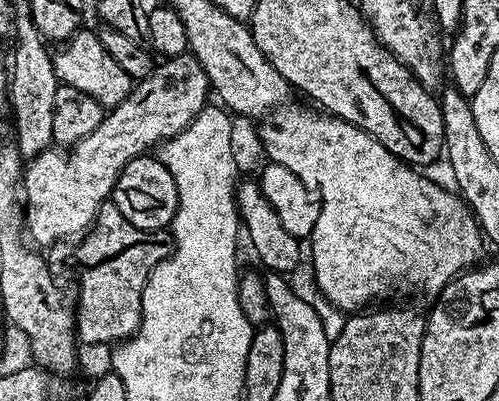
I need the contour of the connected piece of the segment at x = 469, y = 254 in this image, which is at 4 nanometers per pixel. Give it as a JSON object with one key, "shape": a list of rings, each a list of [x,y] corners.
{"shape":[[[282,105],[275,108],[274,111],[269,112],[268,115],[264,116],[260,120],[259,126],[261,128],[258,129],[257,135],[261,138],[261,147],[266,151],[269,156],[267,156],[268,162],[278,163],[279,165],[283,165],[283,169],[291,169],[291,173],[295,173],[295,177],[299,177],[299,181],[303,181],[303,185],[307,185],[308,187],[312,187],[317,198],[321,201],[321,208],[319,209],[319,221],[315,221],[315,229],[313,230],[313,234],[309,236],[307,240],[307,255],[313,258],[313,279],[317,282],[317,287],[320,294],[323,296],[328,303],[333,303],[340,310],[346,313],[357,313],[362,309],[368,308],[370,305],[376,304],[373,303],[376,299],[385,299],[388,295],[393,295],[396,291],[402,291],[405,295],[437,295],[440,296],[442,292],[444,292],[445,288],[449,286],[450,283],[453,282],[454,279],[457,278],[458,275],[462,274],[466,269],[472,268],[474,264],[478,262],[482,258],[481,255],[481,243],[483,244],[483,232],[477,222],[477,216],[473,214],[472,211],[469,210],[468,206],[452,190],[444,191],[443,188],[440,187],[437,183],[432,183],[431,180],[428,179],[425,175],[420,175],[420,170],[414,169],[408,163],[402,163],[401,160],[394,157],[394,155],[388,151],[378,141],[375,137],[371,137],[371,133],[367,133],[363,129],[359,129],[353,123],[348,123],[347,121],[343,121],[342,119],[338,119],[328,113],[322,113],[320,110],[312,109],[313,111],[308,111],[305,107],[293,107],[294,105]]]}

